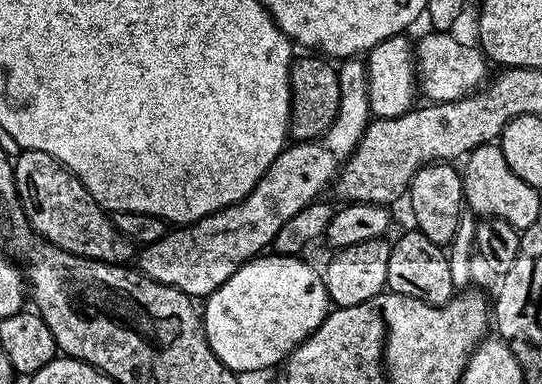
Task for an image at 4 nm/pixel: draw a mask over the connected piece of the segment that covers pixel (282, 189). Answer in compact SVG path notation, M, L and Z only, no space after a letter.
M347 59L338 66L340 109L328 130L312 141L288 144L269 163L253 191L227 209L218 209L191 225L181 225L164 232L157 243L142 246L137 253L137 268L144 277L169 287L177 287L192 299L206 299L233 271L260 256L274 237L301 207L320 200L323 188L334 182L347 158L359 146L372 120L367 90L367 67L362 60Z

